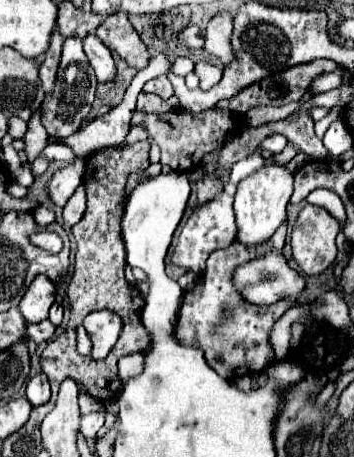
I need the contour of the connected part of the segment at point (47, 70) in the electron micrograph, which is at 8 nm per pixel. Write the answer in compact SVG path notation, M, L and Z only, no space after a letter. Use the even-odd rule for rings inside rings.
M55 31L55 35L51 37L51 43L49 43L49 49L45 53L45 61L39 69L39 77L43 81L43 89L45 89L45 95L49 95L55 87L55 81L57 81L57 67L59 67L59 59L61 59L61 45L63 45L63 37L59 35L59 31Z

